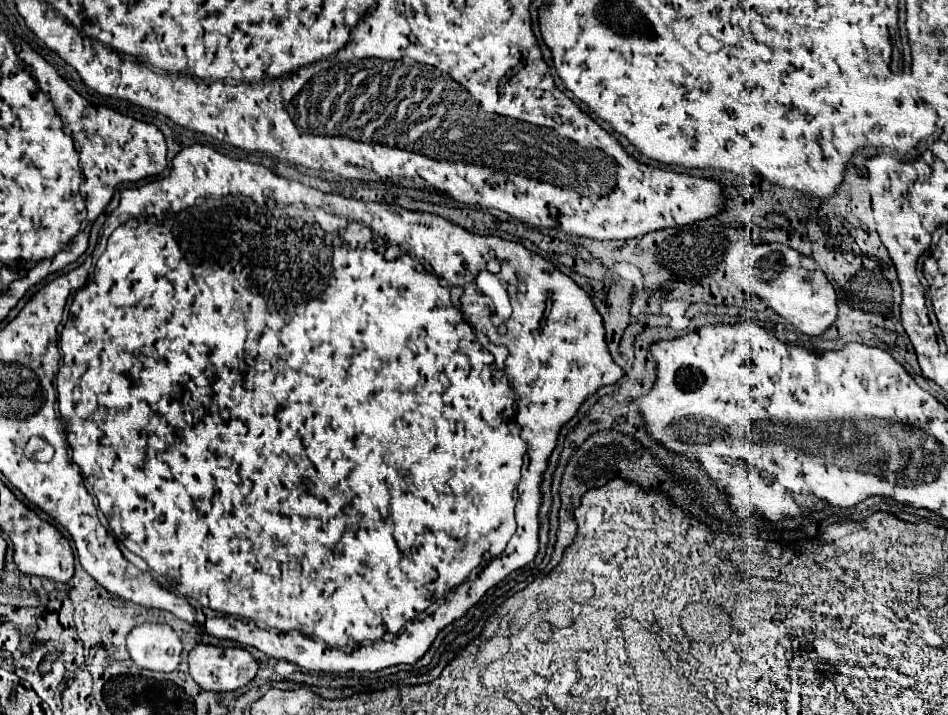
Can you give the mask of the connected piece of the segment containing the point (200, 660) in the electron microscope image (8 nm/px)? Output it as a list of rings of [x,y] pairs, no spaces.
[[[197,644],[189,656],[189,674],[193,680],[203,688],[203,690],[213,690],[213,692],[227,692],[227,690],[237,690],[249,684],[257,670],[259,664],[255,658],[243,650],[243,648],[223,648],[223,646],[211,646],[211,644]]]

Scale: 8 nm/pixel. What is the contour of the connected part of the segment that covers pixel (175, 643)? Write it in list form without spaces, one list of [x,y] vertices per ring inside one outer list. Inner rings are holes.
[[[145,622],[135,626],[127,638],[127,652],[131,660],[147,670],[173,672],[181,656],[181,640],[167,624]]]

